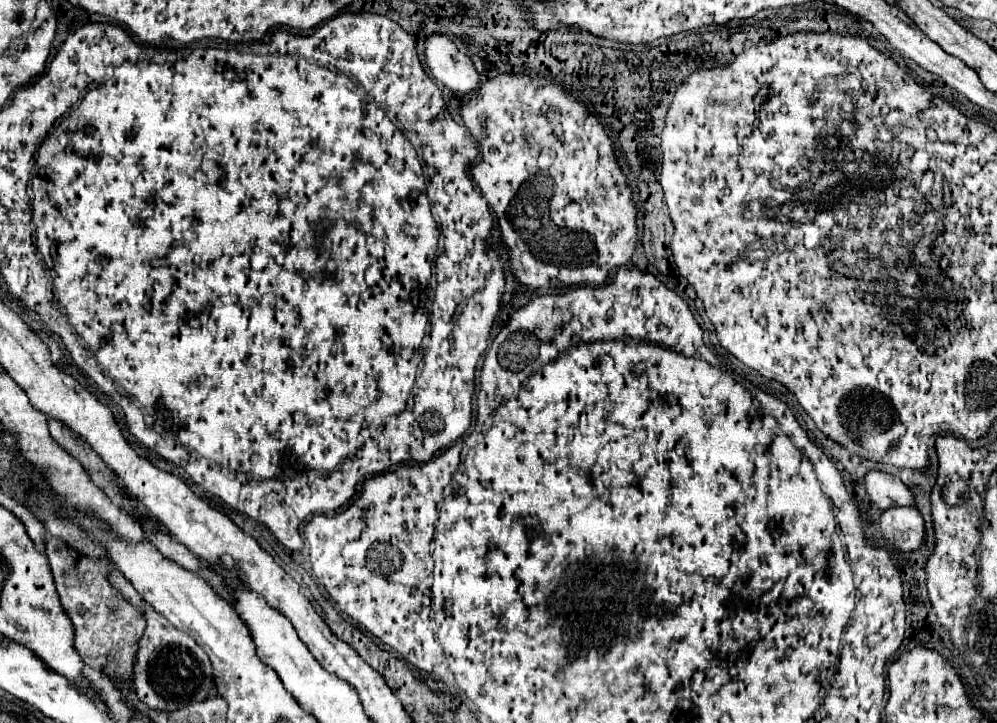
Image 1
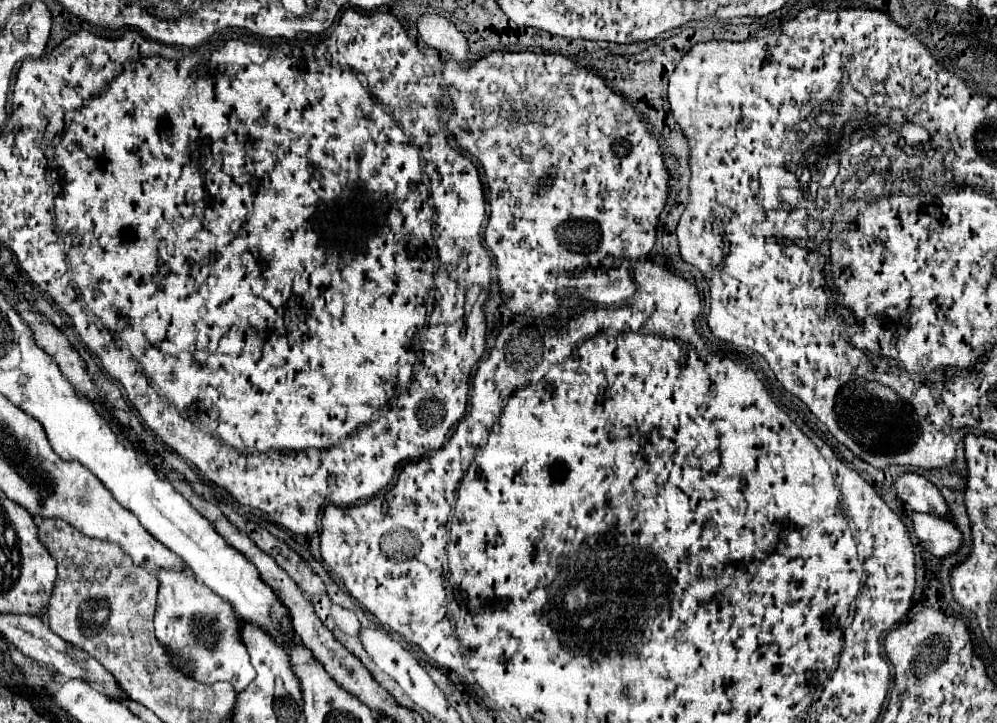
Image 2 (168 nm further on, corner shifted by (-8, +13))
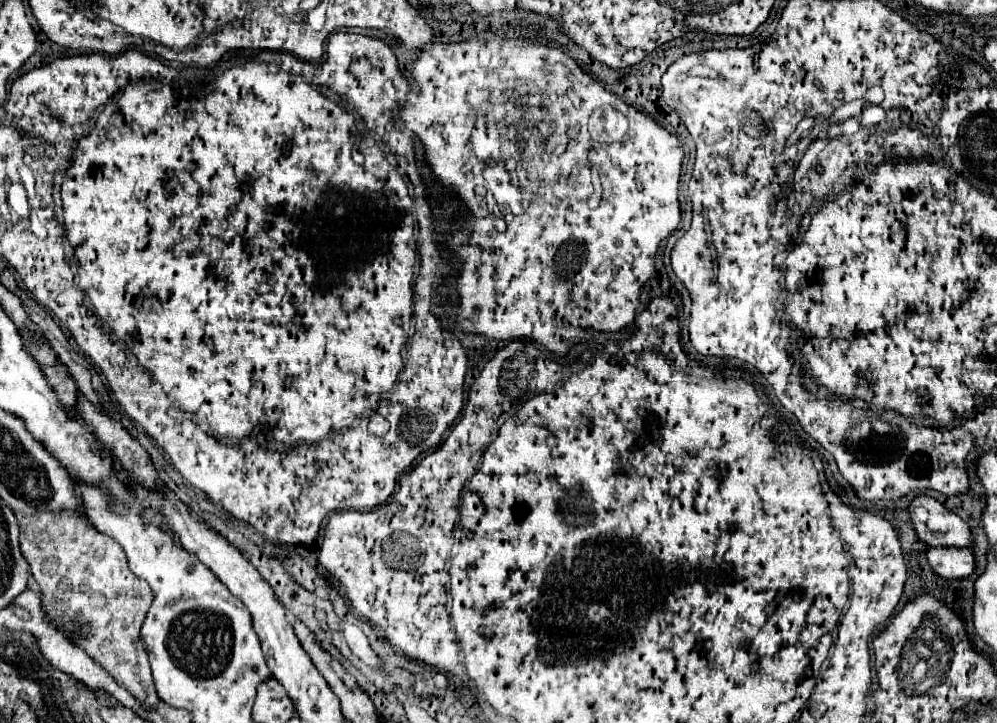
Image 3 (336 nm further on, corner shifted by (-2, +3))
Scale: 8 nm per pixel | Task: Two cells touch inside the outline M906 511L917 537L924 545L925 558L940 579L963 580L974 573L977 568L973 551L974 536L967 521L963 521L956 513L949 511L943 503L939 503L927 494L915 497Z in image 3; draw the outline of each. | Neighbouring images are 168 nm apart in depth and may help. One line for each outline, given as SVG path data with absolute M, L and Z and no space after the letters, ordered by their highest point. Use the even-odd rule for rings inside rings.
M920 494L906 511L924 547L973 548L970 524L932 496Z
M927 546L923 551L929 565L940 579L967 579L977 568L973 548Z

